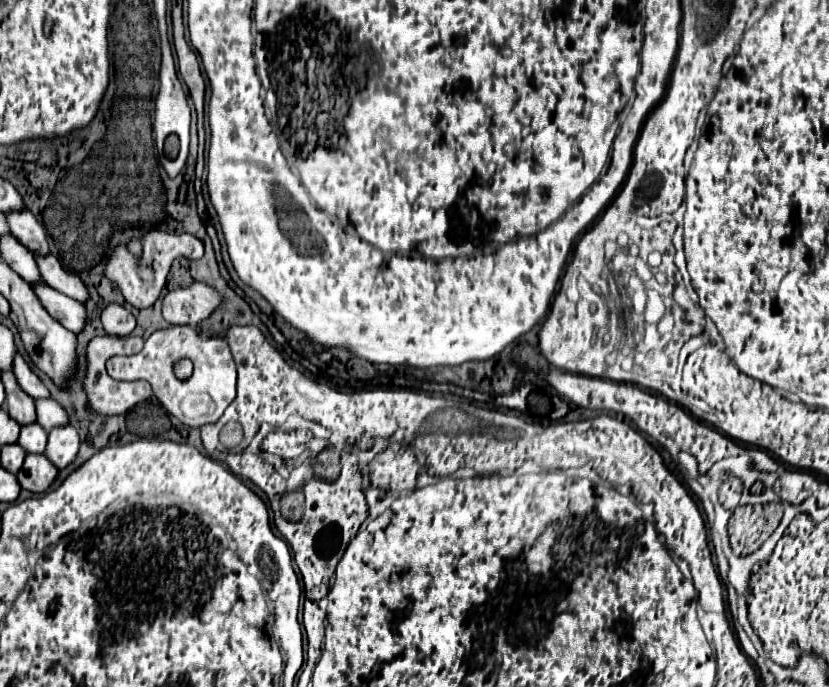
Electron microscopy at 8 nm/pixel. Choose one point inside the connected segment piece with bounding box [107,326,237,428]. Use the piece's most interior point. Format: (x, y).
(203, 398)

